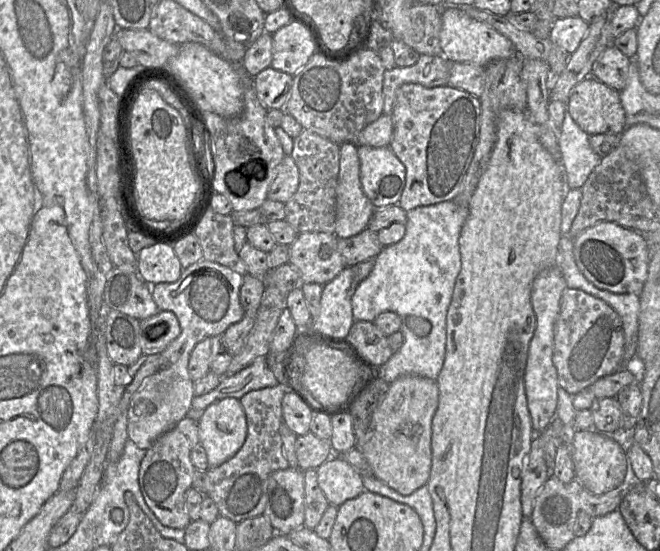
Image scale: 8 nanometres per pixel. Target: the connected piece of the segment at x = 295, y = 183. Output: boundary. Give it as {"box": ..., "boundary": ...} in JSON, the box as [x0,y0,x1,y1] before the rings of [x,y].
{"box":[267,155,299,203],"boundary":[[[285,155],[277,167],[277,174],[272,181],[267,198],[286,203],[299,186],[299,170],[290,155]]]}

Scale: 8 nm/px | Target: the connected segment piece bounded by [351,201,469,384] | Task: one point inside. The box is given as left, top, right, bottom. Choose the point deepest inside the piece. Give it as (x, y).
(415, 278)

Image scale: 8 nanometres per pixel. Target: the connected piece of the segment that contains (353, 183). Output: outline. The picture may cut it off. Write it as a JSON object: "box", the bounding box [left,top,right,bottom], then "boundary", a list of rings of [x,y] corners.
{"box":[335,142,375,238],"boundary":[[[353,142],[340,144],[335,235],[349,238],[359,234],[368,227],[375,210],[361,186],[358,146]]]}

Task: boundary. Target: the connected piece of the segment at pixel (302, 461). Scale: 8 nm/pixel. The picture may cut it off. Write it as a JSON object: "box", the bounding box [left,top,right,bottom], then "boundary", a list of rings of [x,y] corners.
{"box":[295,432,334,471],"boundary":[[[311,432],[297,437],[295,452],[302,471],[316,470],[334,454],[329,440],[320,439]]]}

